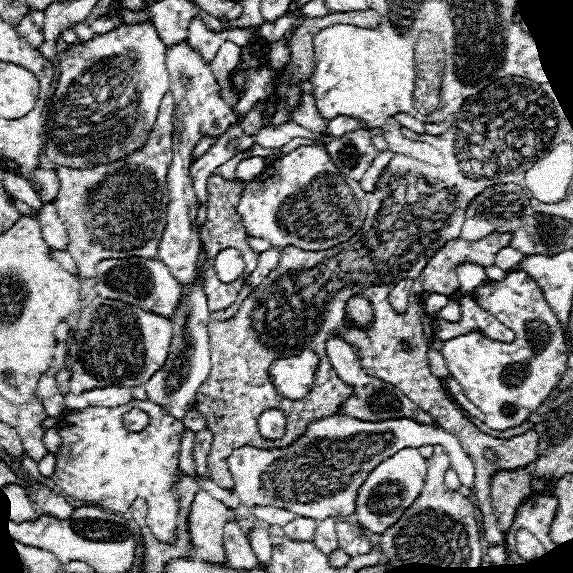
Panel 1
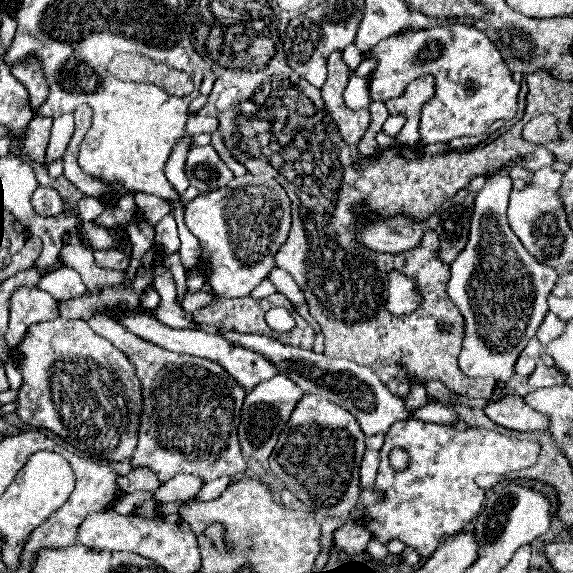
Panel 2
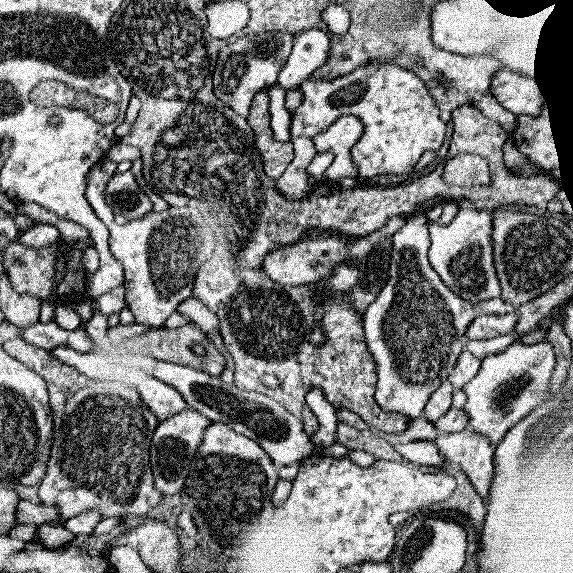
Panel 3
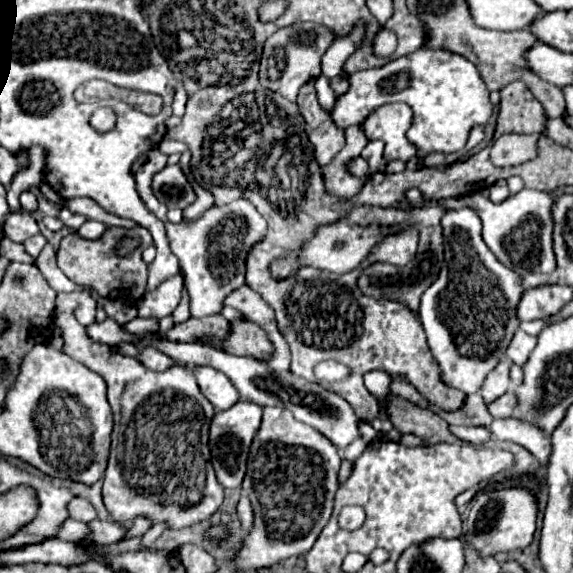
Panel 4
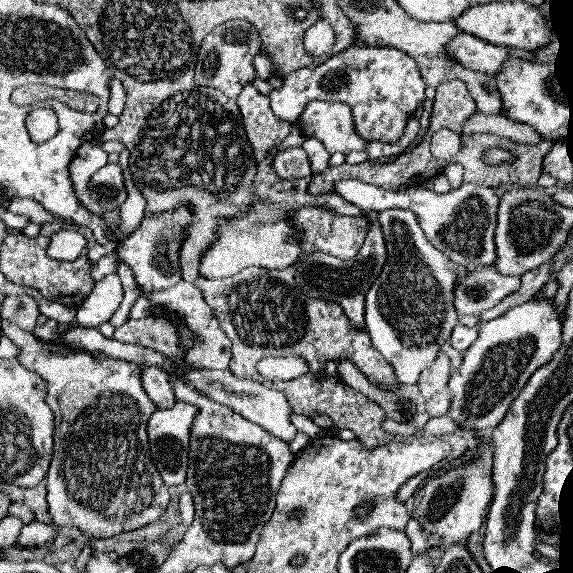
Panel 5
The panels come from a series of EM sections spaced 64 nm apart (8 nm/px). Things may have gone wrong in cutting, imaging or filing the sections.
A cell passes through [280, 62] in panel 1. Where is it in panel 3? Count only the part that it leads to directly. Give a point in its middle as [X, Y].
[6, 227]

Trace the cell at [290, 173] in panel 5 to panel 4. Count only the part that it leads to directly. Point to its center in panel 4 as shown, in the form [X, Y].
[359, 167]

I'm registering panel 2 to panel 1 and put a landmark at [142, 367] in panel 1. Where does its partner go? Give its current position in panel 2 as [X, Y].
[351, 433]

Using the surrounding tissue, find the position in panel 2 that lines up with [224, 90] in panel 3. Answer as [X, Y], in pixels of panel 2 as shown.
[295, 59]

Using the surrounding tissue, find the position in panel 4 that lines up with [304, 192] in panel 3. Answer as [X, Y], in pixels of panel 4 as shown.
[356, 178]

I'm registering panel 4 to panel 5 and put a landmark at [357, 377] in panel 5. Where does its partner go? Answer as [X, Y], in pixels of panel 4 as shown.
[414, 382]

